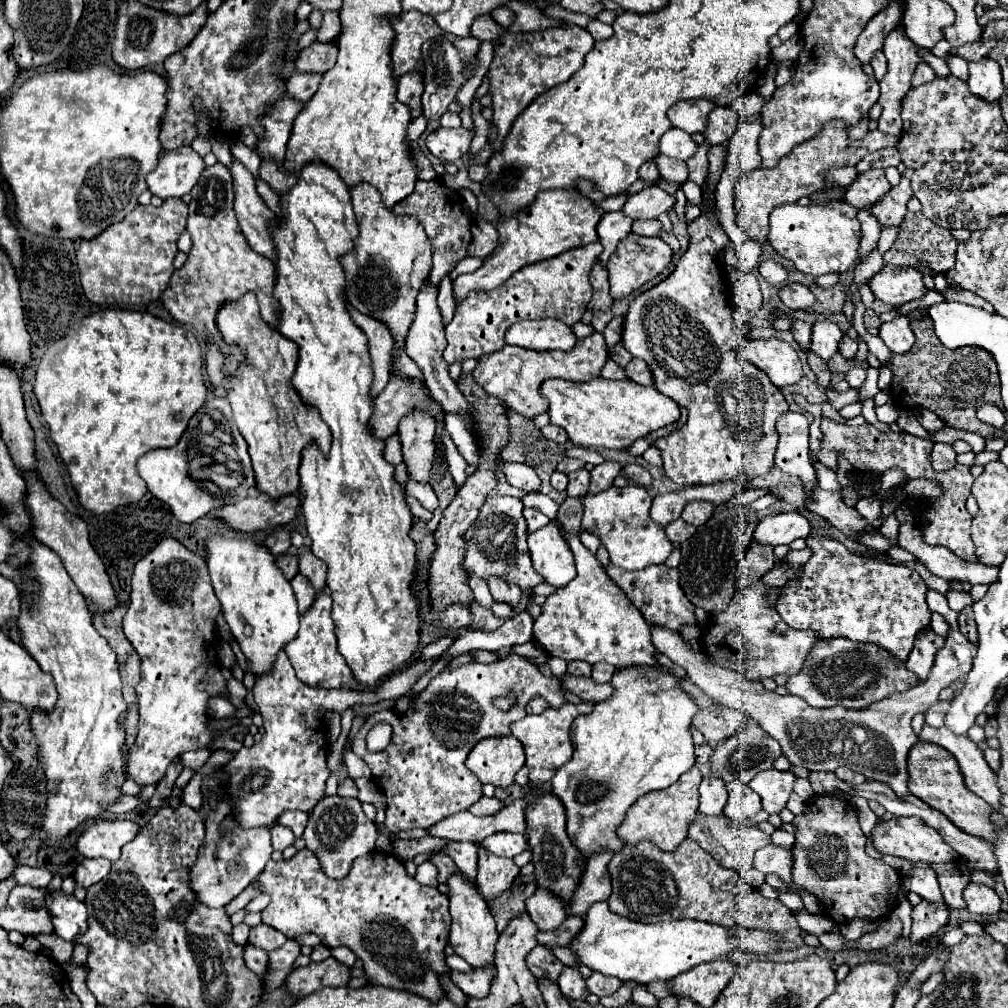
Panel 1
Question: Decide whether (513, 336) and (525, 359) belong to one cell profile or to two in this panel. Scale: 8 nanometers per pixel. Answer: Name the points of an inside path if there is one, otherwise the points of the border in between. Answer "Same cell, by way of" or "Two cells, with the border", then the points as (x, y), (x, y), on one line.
Two cells, with the border (506, 345), (521, 346), (521, 348), (538, 351), (569, 351), (575, 347), (575, 344), (577, 343), (578, 339)

